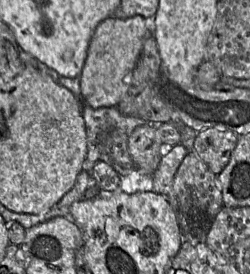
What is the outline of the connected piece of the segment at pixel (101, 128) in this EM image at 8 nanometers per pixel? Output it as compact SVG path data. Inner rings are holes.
M85 104L82 117L87 138L87 154L83 163L83 171L90 174L95 164L100 160L99 143L104 140L107 132L122 130L130 136L136 128L148 124L148 121L140 117L123 115L117 107L95 109Z

